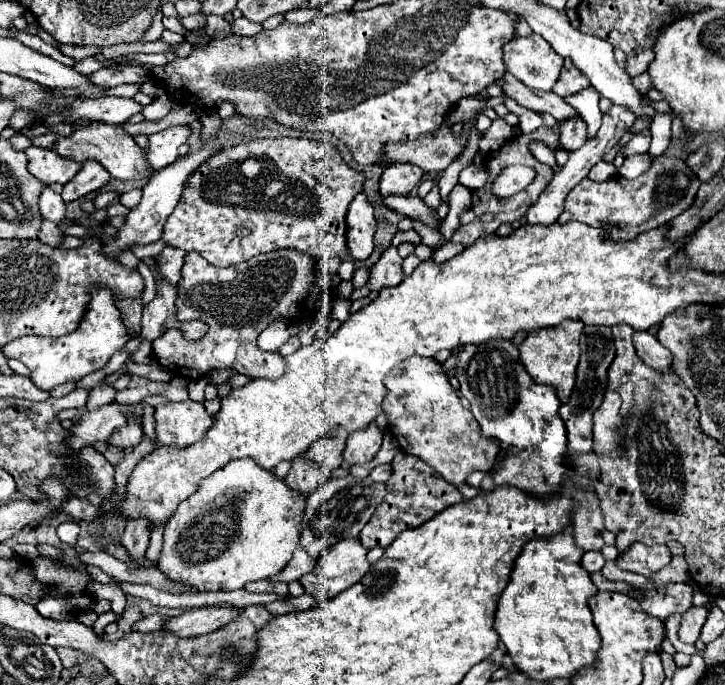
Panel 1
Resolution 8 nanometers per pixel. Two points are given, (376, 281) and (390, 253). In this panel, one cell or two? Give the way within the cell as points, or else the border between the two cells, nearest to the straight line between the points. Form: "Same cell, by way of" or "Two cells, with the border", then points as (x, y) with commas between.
Same cell, by way of (382, 268)

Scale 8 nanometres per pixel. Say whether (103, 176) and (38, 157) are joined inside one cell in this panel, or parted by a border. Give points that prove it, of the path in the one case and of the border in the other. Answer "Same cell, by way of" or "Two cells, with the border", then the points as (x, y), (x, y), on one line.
Two cells, with the border (63, 185), (67, 184), (67, 182), (70, 182), (77, 175), (77, 172), (79, 172), (79, 170), (81, 170), (81, 168), (83, 167), (83, 163)

